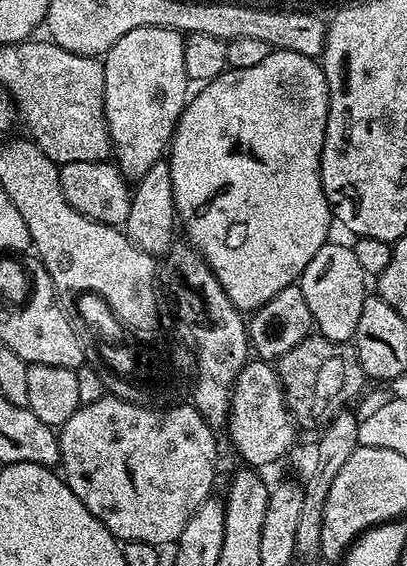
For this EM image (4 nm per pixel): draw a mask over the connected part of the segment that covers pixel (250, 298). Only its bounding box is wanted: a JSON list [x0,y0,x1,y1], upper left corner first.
[166,49,334,311]

